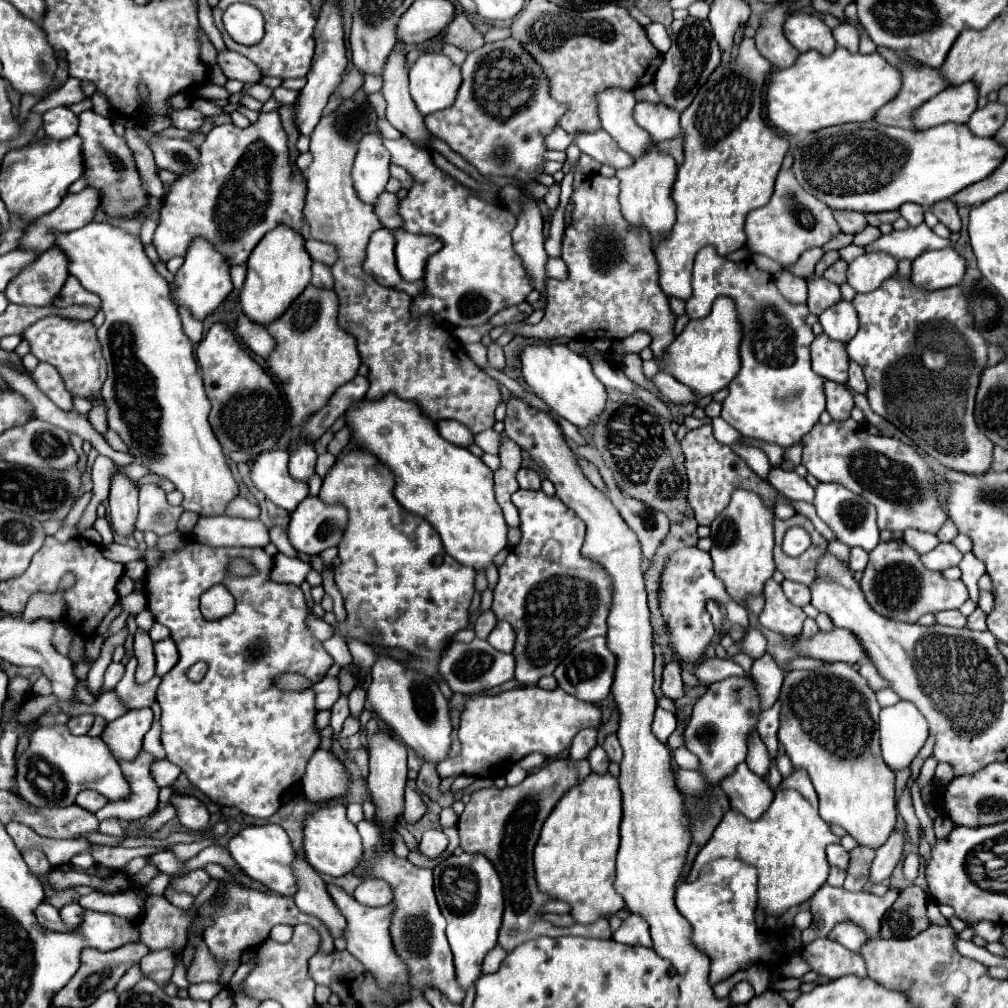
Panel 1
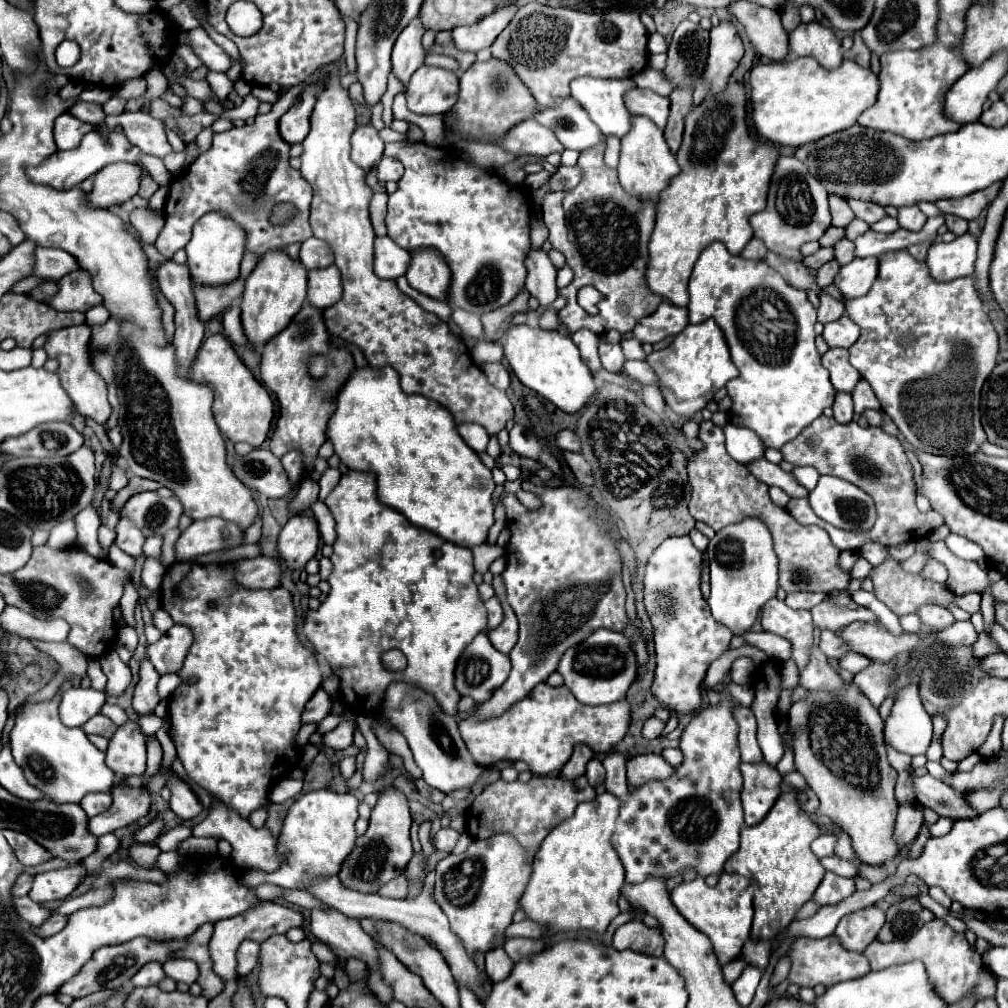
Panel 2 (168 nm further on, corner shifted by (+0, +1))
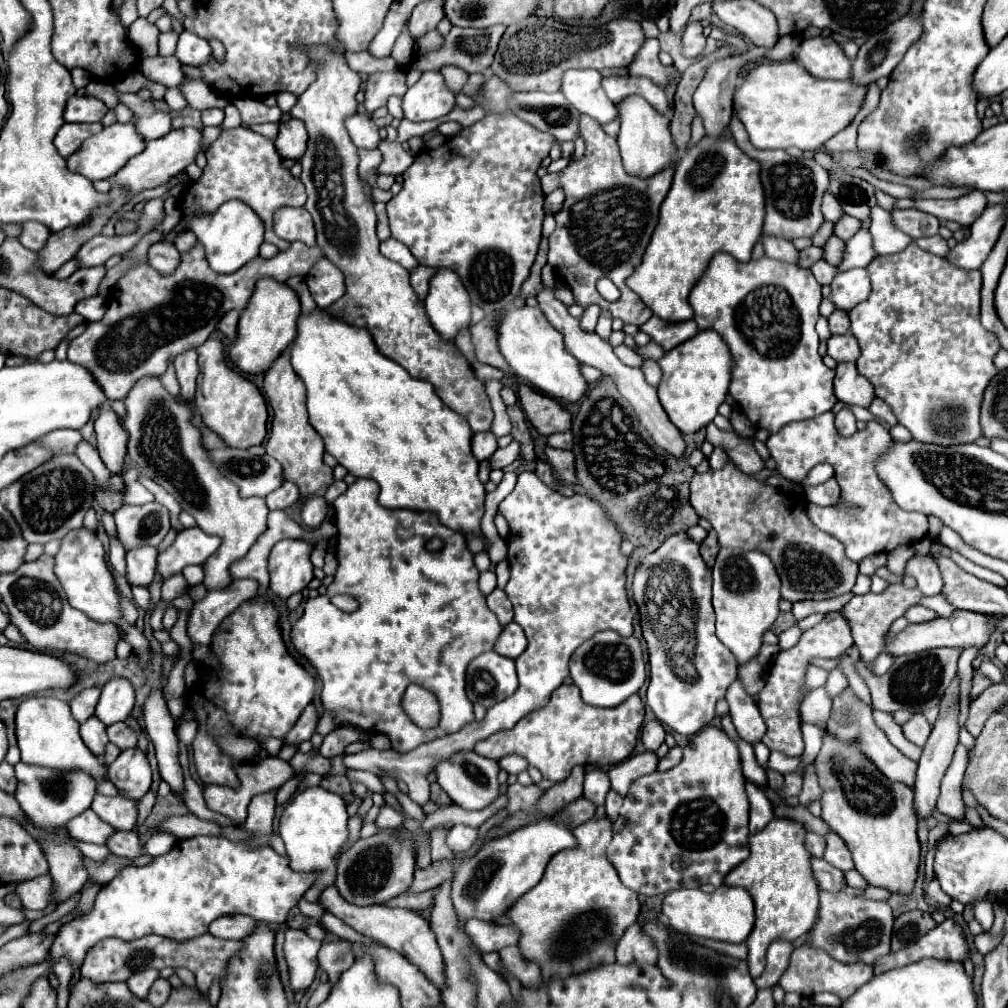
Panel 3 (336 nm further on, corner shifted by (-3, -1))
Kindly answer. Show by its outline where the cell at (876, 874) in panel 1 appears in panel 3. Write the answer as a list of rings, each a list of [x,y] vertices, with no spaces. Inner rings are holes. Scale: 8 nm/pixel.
[[[950,711],[946,717],[938,717],[936,725],[932,727],[932,733],[924,745],[924,753],[918,761],[918,777],[914,785],[914,813],[918,819],[926,819],[932,815],[936,809],[936,799],[938,799],[938,787],[944,771],[948,769],[954,749],[958,745],[958,711]]]

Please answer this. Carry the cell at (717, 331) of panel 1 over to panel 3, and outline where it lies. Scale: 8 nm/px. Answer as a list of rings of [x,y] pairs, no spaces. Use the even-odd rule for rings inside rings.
[[[714,329],[698,331],[692,339],[666,351],[664,357],[658,359],[658,365],[662,369],[658,397],[670,421],[682,433],[694,433],[708,425],[716,417],[720,403],[726,399],[734,369],[734,359],[724,339]]]

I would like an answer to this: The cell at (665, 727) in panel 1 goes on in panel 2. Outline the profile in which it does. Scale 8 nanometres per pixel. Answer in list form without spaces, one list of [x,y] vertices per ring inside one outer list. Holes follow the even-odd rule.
[[[649,717],[647,721],[645,721],[645,725],[643,725],[643,737],[645,739],[657,739],[659,735],[661,735],[661,731],[663,731],[663,727],[665,727],[665,723],[663,721],[659,721],[657,717]]]

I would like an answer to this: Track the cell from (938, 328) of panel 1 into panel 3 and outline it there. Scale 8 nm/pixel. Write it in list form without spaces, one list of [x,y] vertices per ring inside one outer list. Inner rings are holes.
[[[914,241],[900,253],[892,253],[892,255],[880,255],[876,257],[870,265],[870,279],[872,279],[872,293],[866,301],[862,301],[860,305],[856,305],[848,315],[850,315],[850,331],[852,335],[858,339],[860,343],[860,351],[862,355],[856,361],[858,371],[874,385],[874,395],[880,397],[882,401],[886,401],[892,409],[892,413],[896,415],[898,423],[904,425],[912,437],[920,443],[936,443],[936,445],[944,445],[944,443],[974,443],[978,437],[982,437],[982,429],[980,429],[980,405],[982,405],[982,395],[986,385],[990,383],[990,379],[998,373],[998,369],[994,367],[992,359],[994,355],[1000,351],[1000,341],[994,333],[986,331],[980,323],[980,287],[982,287],[982,279],[980,279],[980,271],[964,271],[964,269],[952,269],[948,265],[946,259],[936,257],[928,251],[922,251]]]

